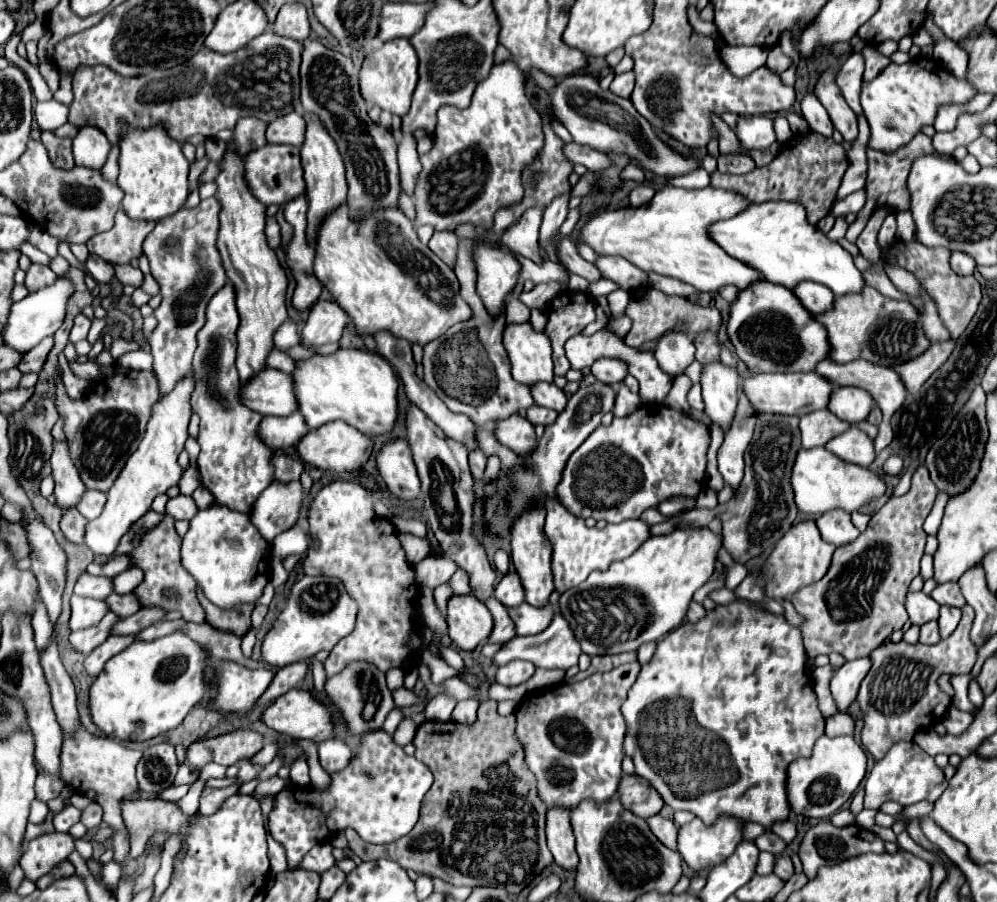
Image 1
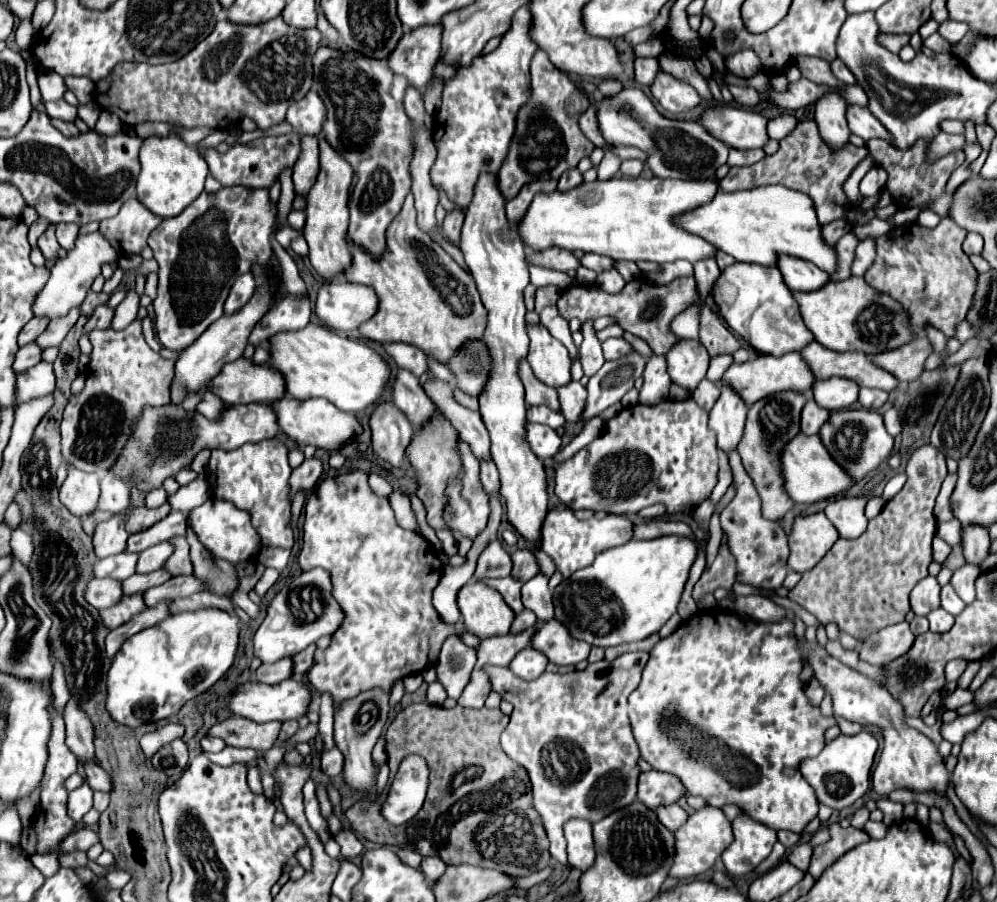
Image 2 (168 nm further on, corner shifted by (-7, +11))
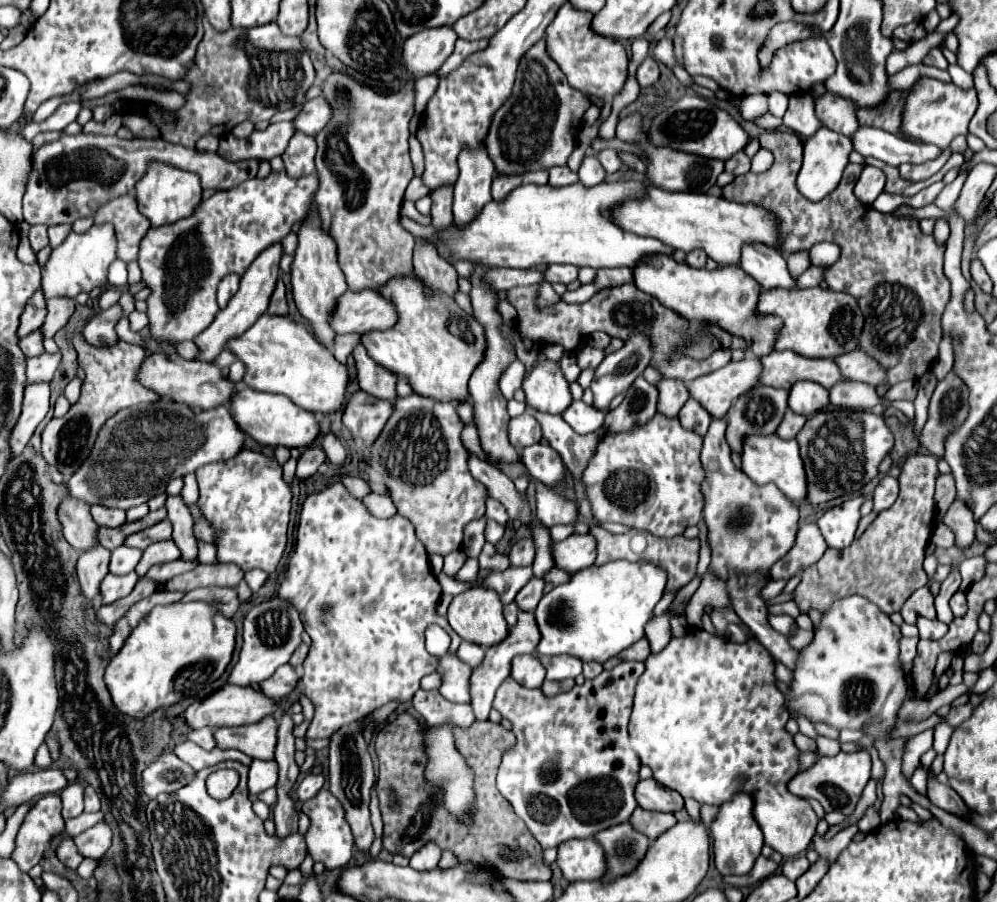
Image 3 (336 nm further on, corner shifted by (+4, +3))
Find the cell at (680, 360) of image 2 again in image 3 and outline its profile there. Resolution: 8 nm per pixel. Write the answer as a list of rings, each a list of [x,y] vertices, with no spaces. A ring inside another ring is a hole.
[[[663,379],[659,381],[657,389],[659,389],[657,409],[669,417],[677,415],[679,409],[689,399],[689,389],[685,389],[685,383],[681,379]]]

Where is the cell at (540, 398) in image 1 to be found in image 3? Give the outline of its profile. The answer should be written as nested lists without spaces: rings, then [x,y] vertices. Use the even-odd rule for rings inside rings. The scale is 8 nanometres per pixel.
[[[571,401],[569,409],[565,409],[563,419],[571,425],[571,429],[579,435],[591,433],[591,431],[599,431],[605,423],[605,413],[585,405],[583,401]]]

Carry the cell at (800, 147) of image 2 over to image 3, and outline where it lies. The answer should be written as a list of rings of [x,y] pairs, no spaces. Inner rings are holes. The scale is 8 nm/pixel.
[[[767,131],[759,137],[761,147],[769,149],[775,157],[775,163],[771,169],[763,173],[745,173],[735,177],[729,185],[723,187],[723,197],[737,203],[757,203],[767,209],[771,209],[779,221],[781,221],[781,249],[783,255],[789,255],[793,251],[799,251],[803,247],[813,247],[819,241],[833,241],[841,245],[841,257],[837,263],[833,263],[825,271],[825,281],[829,289],[833,291],[847,291],[849,295],[857,297],[863,315],[865,315],[865,327],[861,333],[859,349],[875,357],[883,367],[887,367],[887,381],[889,385],[895,385],[905,379],[919,379],[935,361],[939,341],[941,341],[941,313],[945,311],[945,305],[949,303],[949,279],[943,273],[943,253],[945,245],[937,245],[933,235],[923,235],[919,231],[917,219],[895,219],[889,213],[879,213],[871,205],[861,203],[853,195],[855,178],[859,178],[863,166],[849,163],[837,189],[829,193],[825,199],[813,203],[805,199],[795,185],[797,173],[801,169],[801,155],[803,145],[801,139],[791,131]]]

